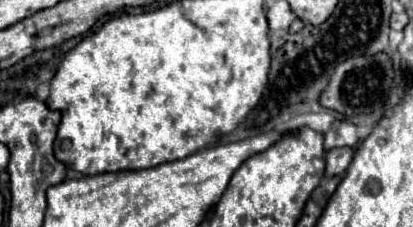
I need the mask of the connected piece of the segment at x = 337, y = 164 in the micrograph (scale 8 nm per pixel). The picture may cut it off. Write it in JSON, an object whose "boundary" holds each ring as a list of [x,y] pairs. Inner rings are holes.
{"boundary":[[[338,147],[338,149],[330,149],[326,153],[326,175],[332,177],[332,175],[342,175],[350,161],[354,157],[354,149],[352,147]]]}

